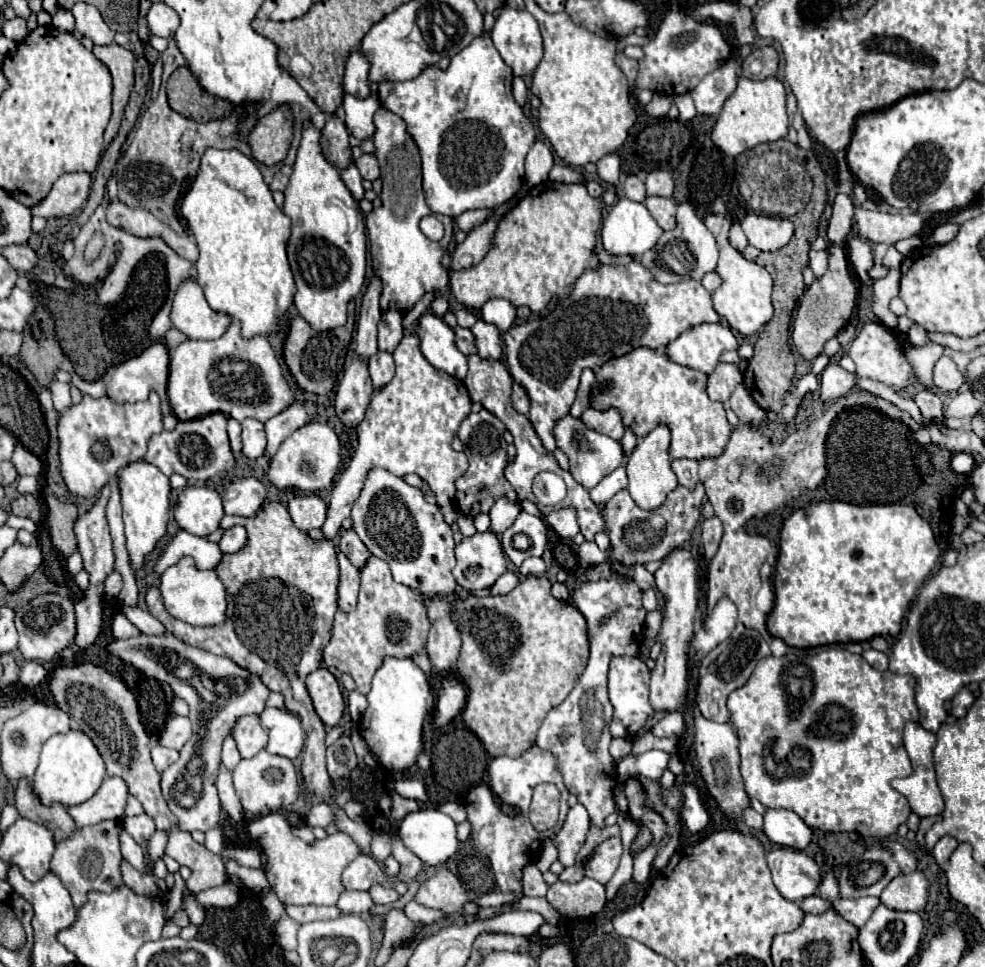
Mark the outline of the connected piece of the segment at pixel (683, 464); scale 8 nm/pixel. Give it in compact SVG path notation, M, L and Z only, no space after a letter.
M673 460L671 468L681 486L687 490L695 490L699 484L699 462L697 460Z

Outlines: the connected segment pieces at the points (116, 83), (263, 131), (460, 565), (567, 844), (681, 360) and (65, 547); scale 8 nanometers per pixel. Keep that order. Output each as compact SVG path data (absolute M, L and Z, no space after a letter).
M119 44L93 46L93 54L109 68L109 72L113 76L113 116L105 128L105 146L107 146L119 130L123 108L127 106L129 92L133 88L135 56L131 50L119 46Z
M279 106L263 116L249 134L253 156L267 164L279 164L285 160L293 140L293 112L289 106Z
M477 532L471 538L463 538L463 542L455 546L455 556L457 564L453 568L453 576L467 592L491 588L507 570L505 554L493 532Z
M575 804L569 814L567 820L563 822L561 830L553 836L553 844L559 850L559 862L567 868L567 866L575 866L575 858L577 852L581 850L587 832L589 832L589 814L581 804Z
M699 324L665 346L665 356L687 368L711 374L723 350L737 350L737 338L725 324Z
M47 496L47 524L53 546L61 554L71 554L77 550L77 540L73 534L73 520L77 518L77 506L71 502L59 502L55 496Z

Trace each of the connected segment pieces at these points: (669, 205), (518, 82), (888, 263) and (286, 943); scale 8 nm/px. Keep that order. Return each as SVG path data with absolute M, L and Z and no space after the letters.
M653 196L653 198L645 200L645 206L647 206L647 210L653 214L653 218L657 220L657 224L663 230L673 230L675 228L675 210L677 210L677 204L675 204L673 198Z
M519 76L513 80L513 96L515 96L515 102L519 106L525 106L525 102L527 102L527 88L525 88L525 82Z
M889 246L887 248L887 254L883 258L883 266L885 268L899 268L901 266L901 260L903 260L903 256L893 246Z
M283 914L277 920L275 936L277 936L277 940L279 940L283 950L295 950L297 948L297 930L299 930L299 922L289 918L287 914Z

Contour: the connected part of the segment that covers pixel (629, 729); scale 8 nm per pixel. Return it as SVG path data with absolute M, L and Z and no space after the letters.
M615 656L609 664L609 700L613 704L611 734L613 738L635 736L645 720L655 714L649 704L649 668L637 656Z

